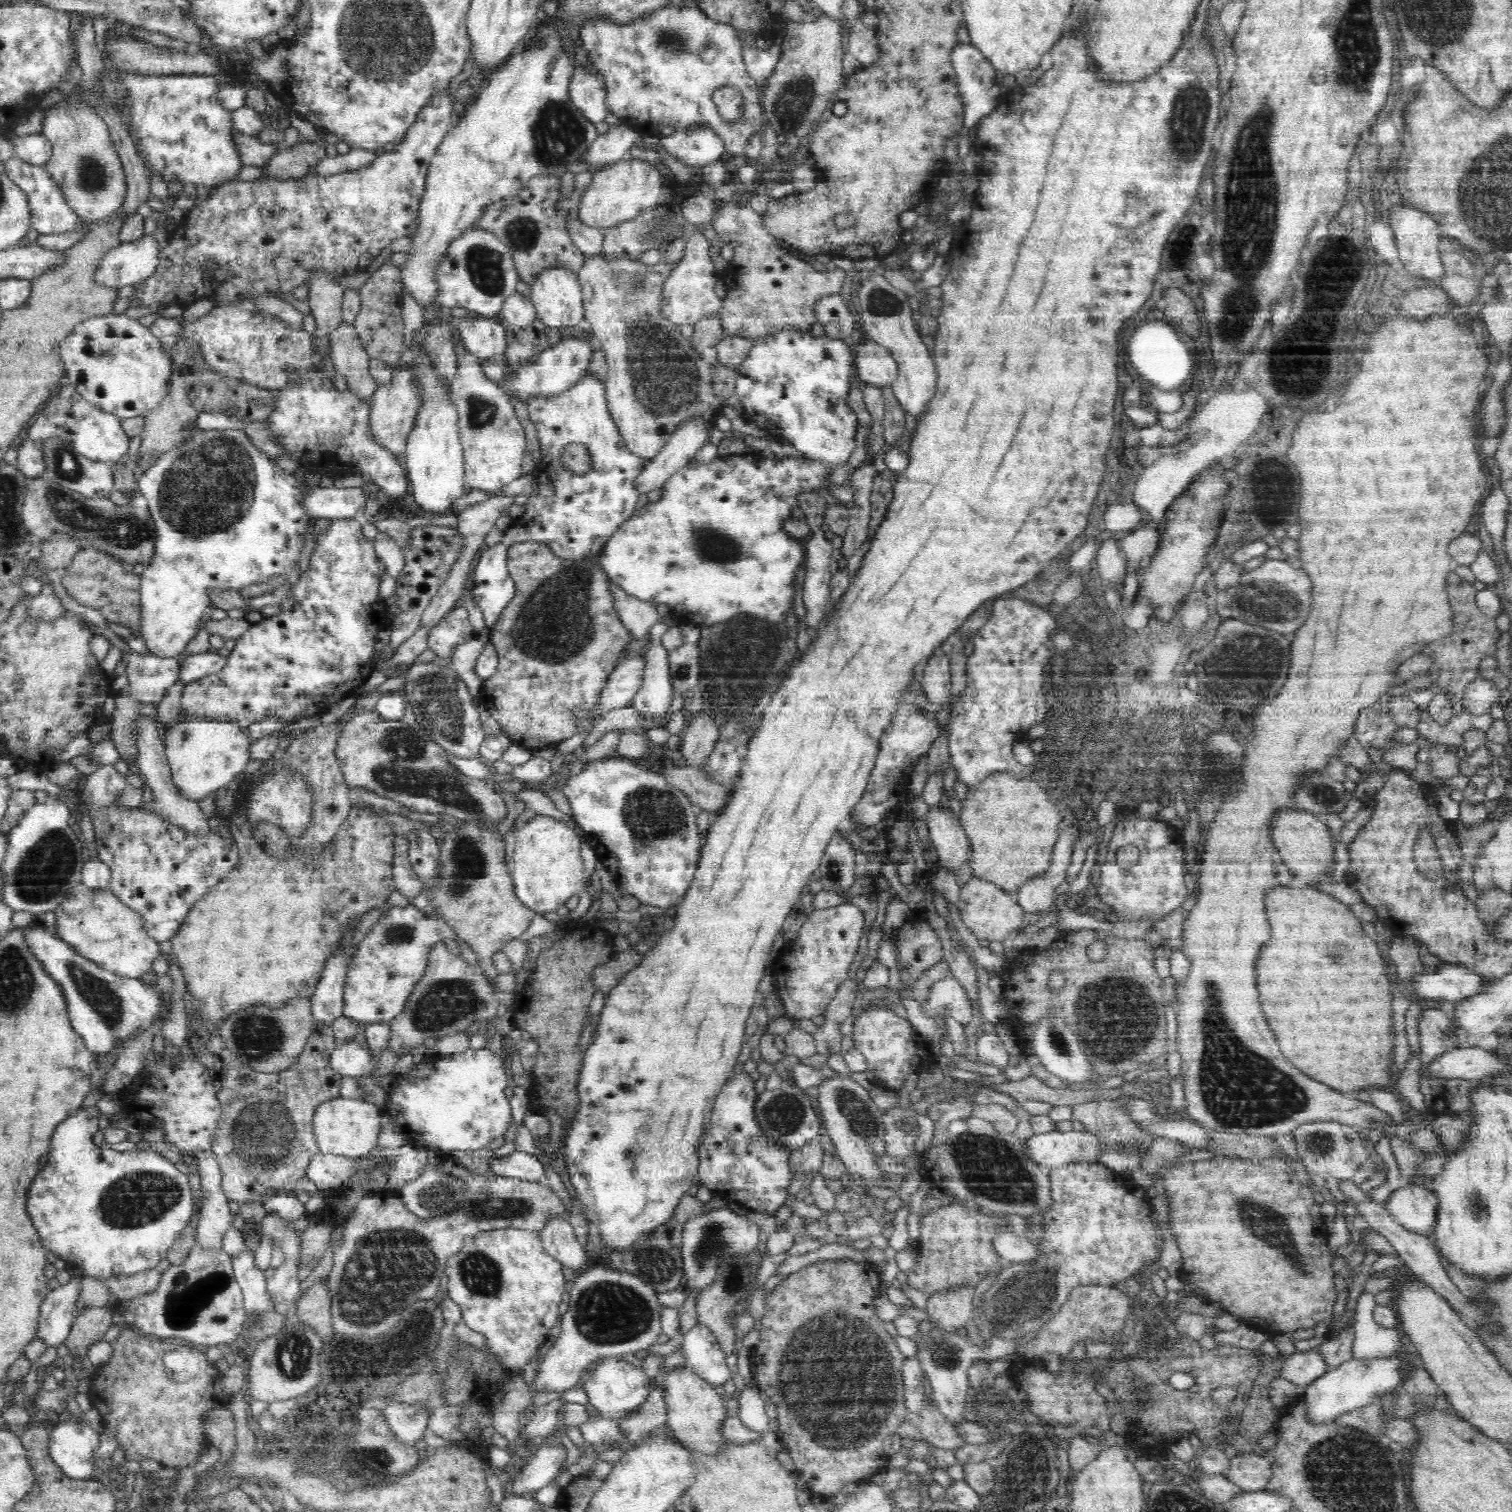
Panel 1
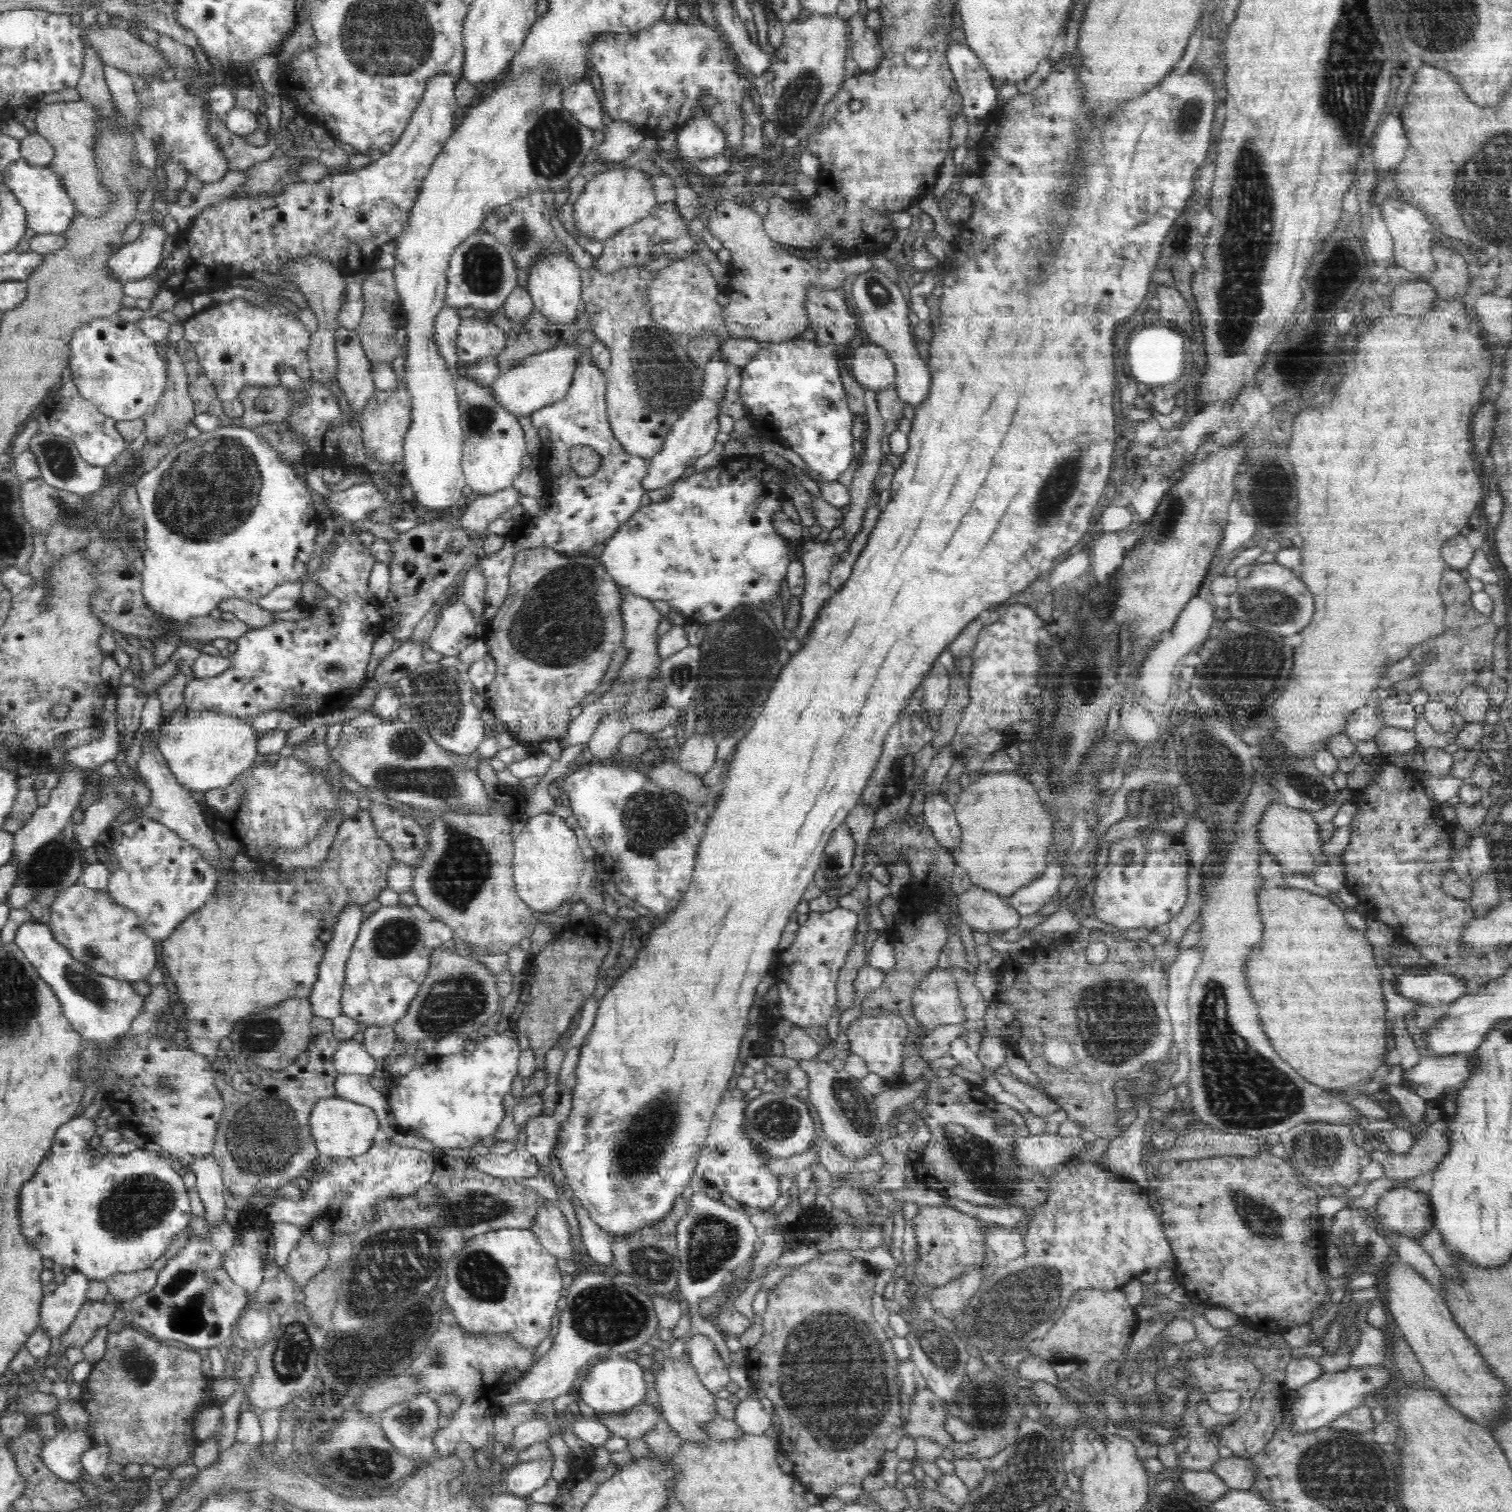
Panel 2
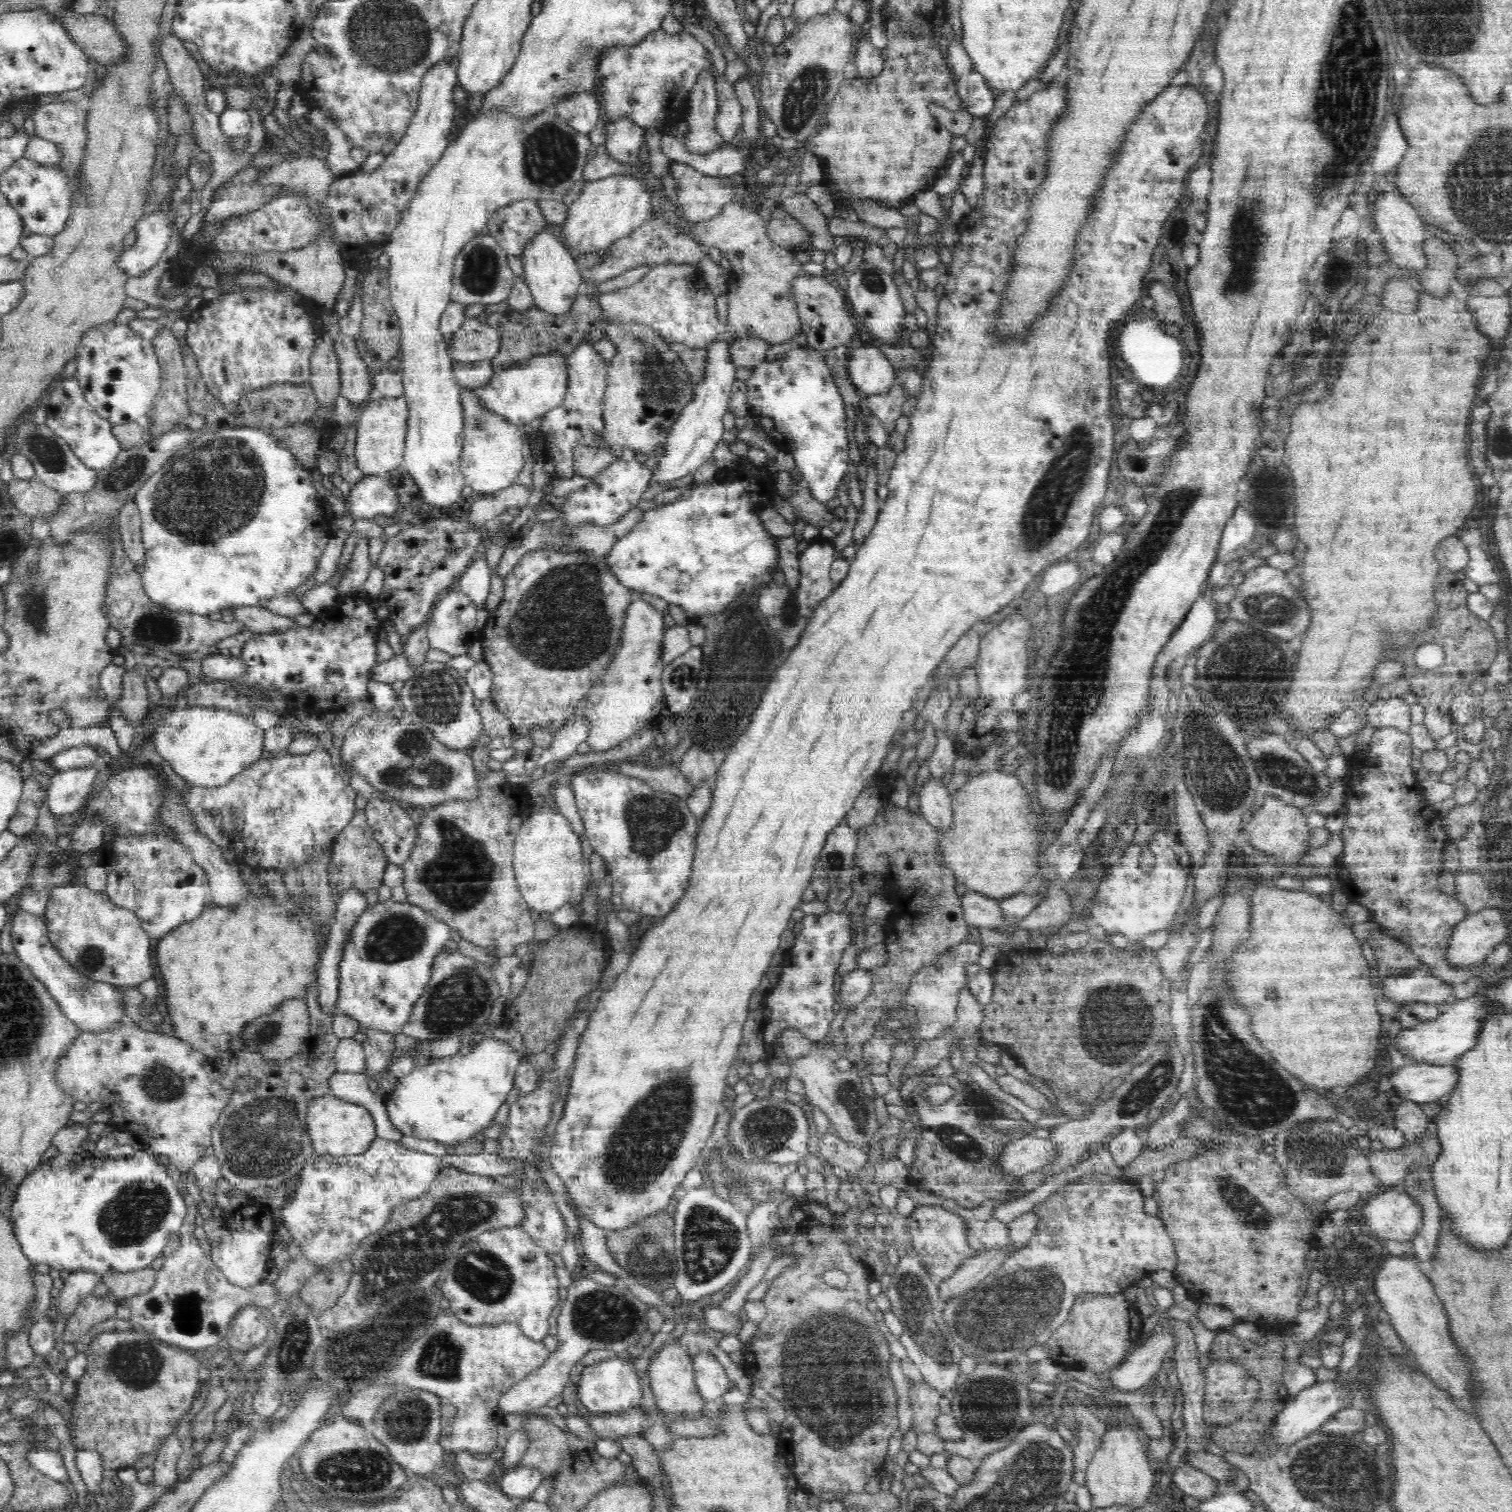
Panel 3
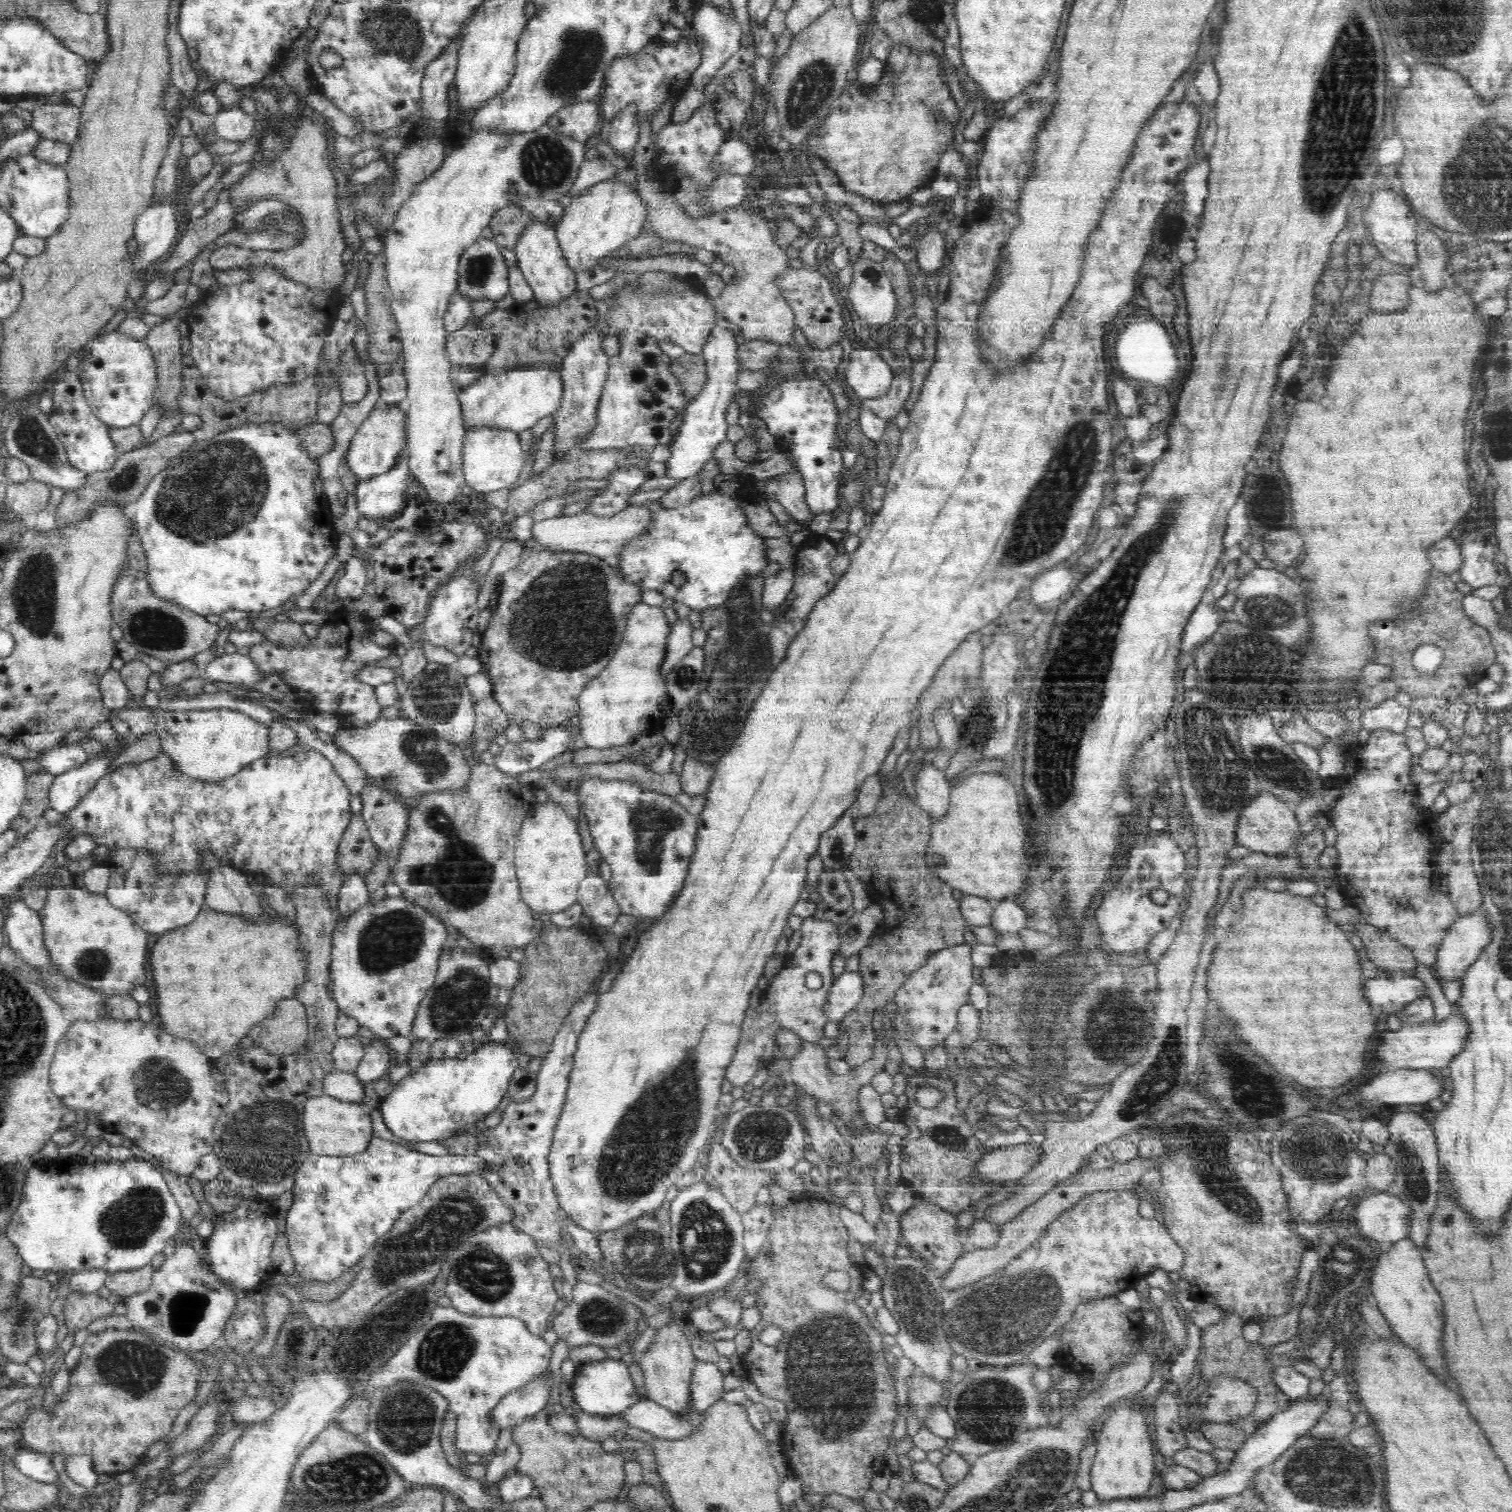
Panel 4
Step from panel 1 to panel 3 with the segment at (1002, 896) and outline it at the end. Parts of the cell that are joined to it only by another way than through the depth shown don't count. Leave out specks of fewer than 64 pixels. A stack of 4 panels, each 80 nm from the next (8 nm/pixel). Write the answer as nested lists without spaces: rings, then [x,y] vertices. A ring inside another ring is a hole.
[[[972,890],[966,891],[961,898],[961,908],[964,920],[974,927],[996,928],[997,926],[1014,926],[1018,924],[1007,924],[1004,913],[998,905],[998,901],[992,897],[982,895]]]

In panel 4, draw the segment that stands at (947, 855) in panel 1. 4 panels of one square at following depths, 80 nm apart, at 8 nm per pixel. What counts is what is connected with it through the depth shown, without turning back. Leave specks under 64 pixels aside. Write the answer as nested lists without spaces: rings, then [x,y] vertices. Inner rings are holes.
[[[918,765],[913,773],[917,803],[931,819],[939,819],[946,814],[950,806],[951,781],[946,779],[944,771],[936,765]]]

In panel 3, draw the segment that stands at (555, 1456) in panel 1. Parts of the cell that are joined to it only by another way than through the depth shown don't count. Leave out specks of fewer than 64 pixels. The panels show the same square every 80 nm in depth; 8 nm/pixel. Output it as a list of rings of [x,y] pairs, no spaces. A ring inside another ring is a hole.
[[[528,1467],[510,1468],[504,1471],[498,1488],[506,1496],[515,1497],[517,1500],[525,1500],[540,1486],[544,1475],[540,1470]]]

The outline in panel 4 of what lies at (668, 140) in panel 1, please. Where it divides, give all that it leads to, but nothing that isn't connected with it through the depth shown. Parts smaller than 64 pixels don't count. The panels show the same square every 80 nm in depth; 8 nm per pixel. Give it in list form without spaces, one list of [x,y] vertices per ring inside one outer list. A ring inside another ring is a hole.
[[[706,3],[698,8],[698,12],[694,15],[693,23],[689,26],[689,31],[693,32],[692,36],[697,41],[702,55],[700,64],[692,73],[690,85],[694,89],[702,89],[714,78],[714,74],[730,60],[730,56],[740,50],[743,31],[732,7],[730,7],[730,10],[719,10],[716,6]]]

